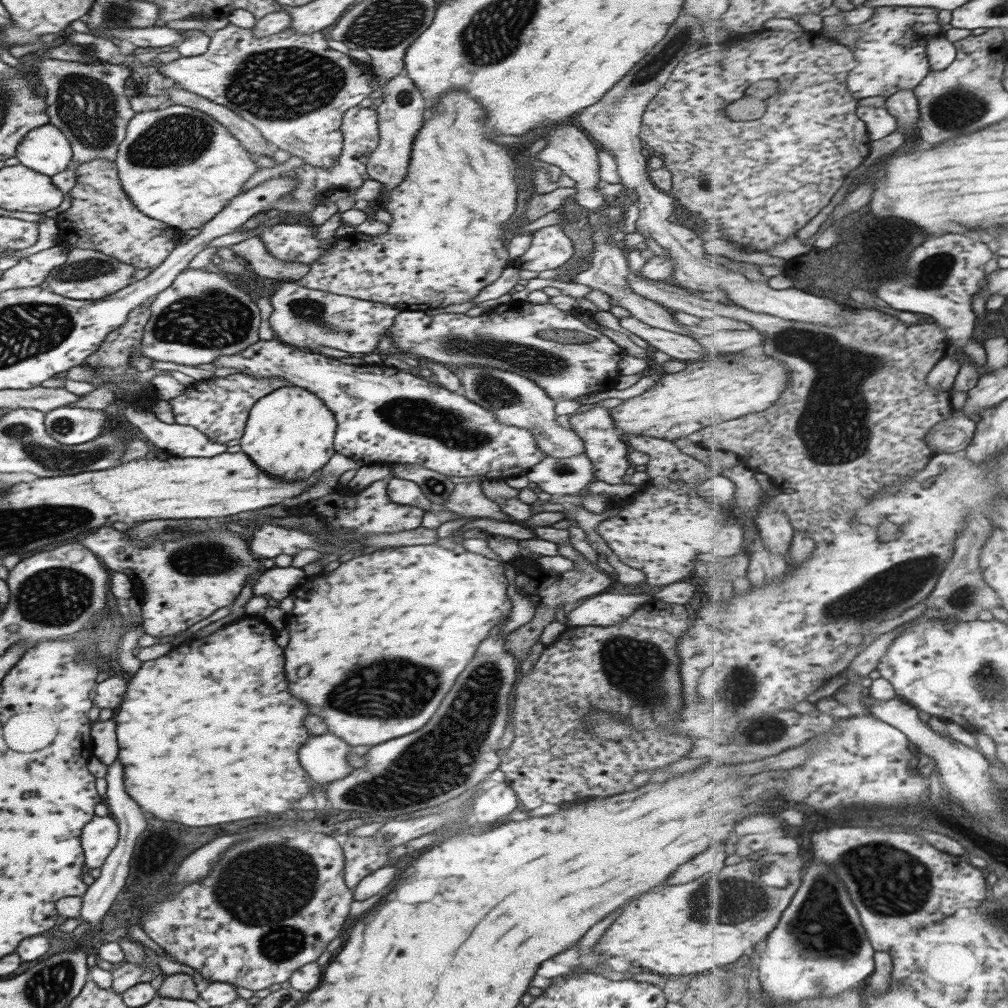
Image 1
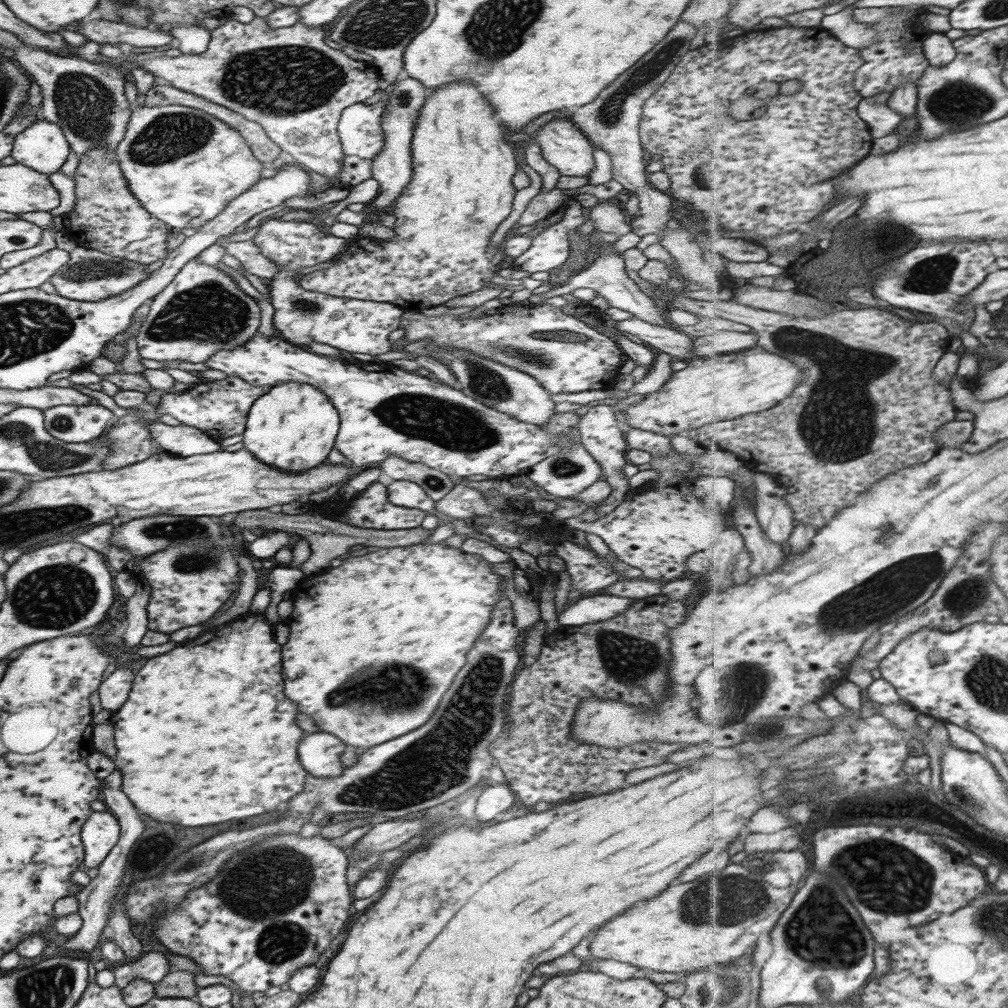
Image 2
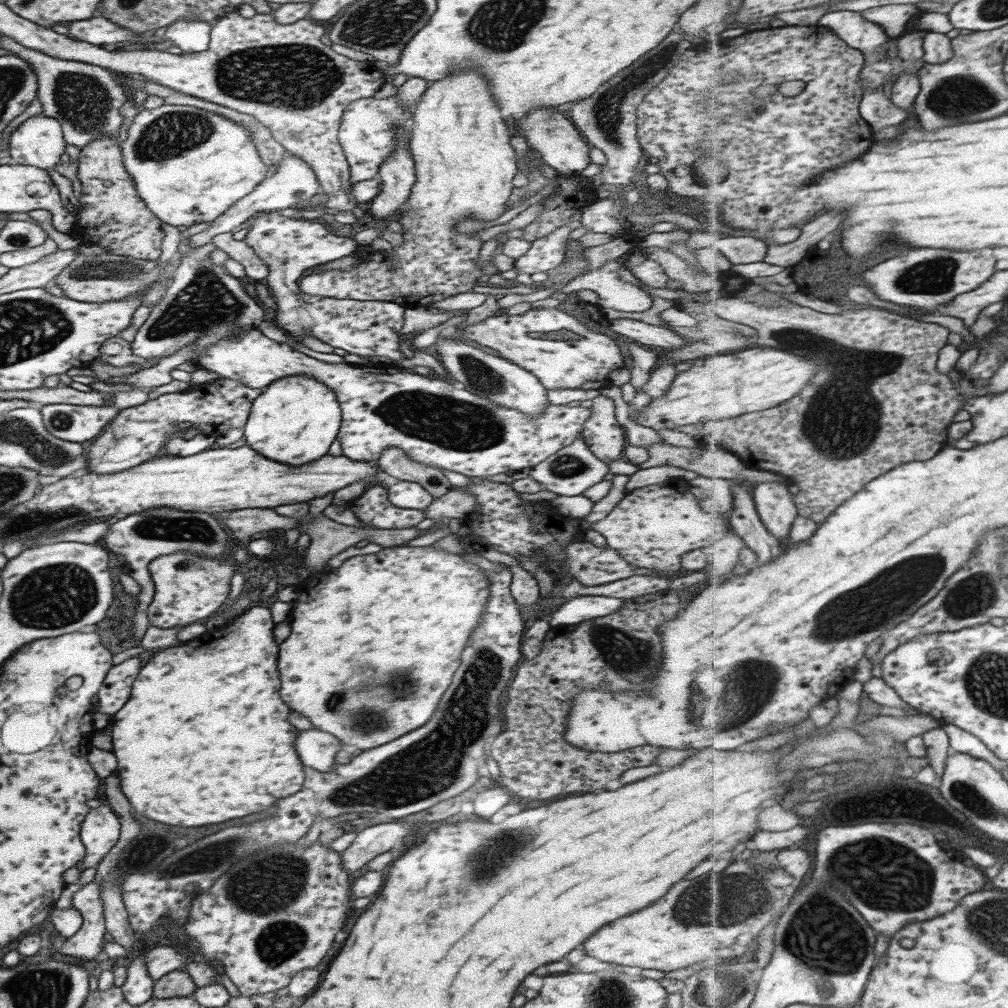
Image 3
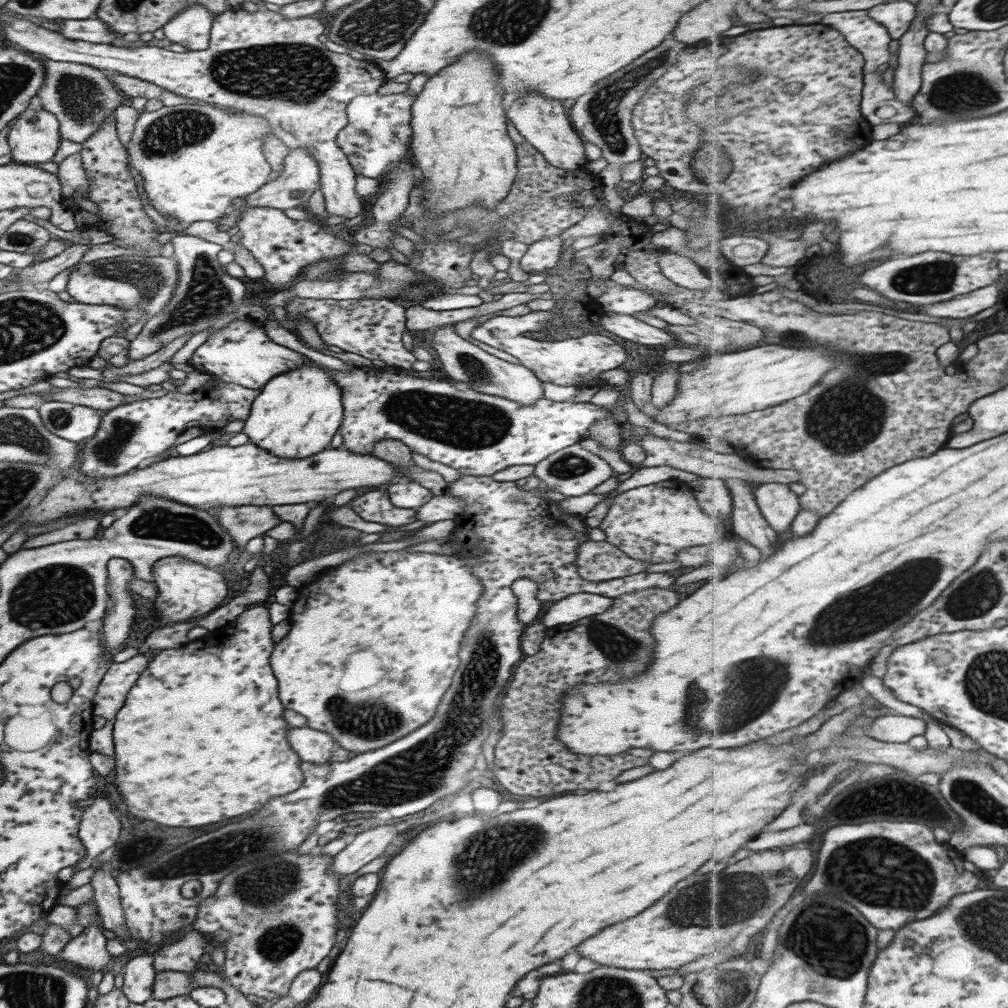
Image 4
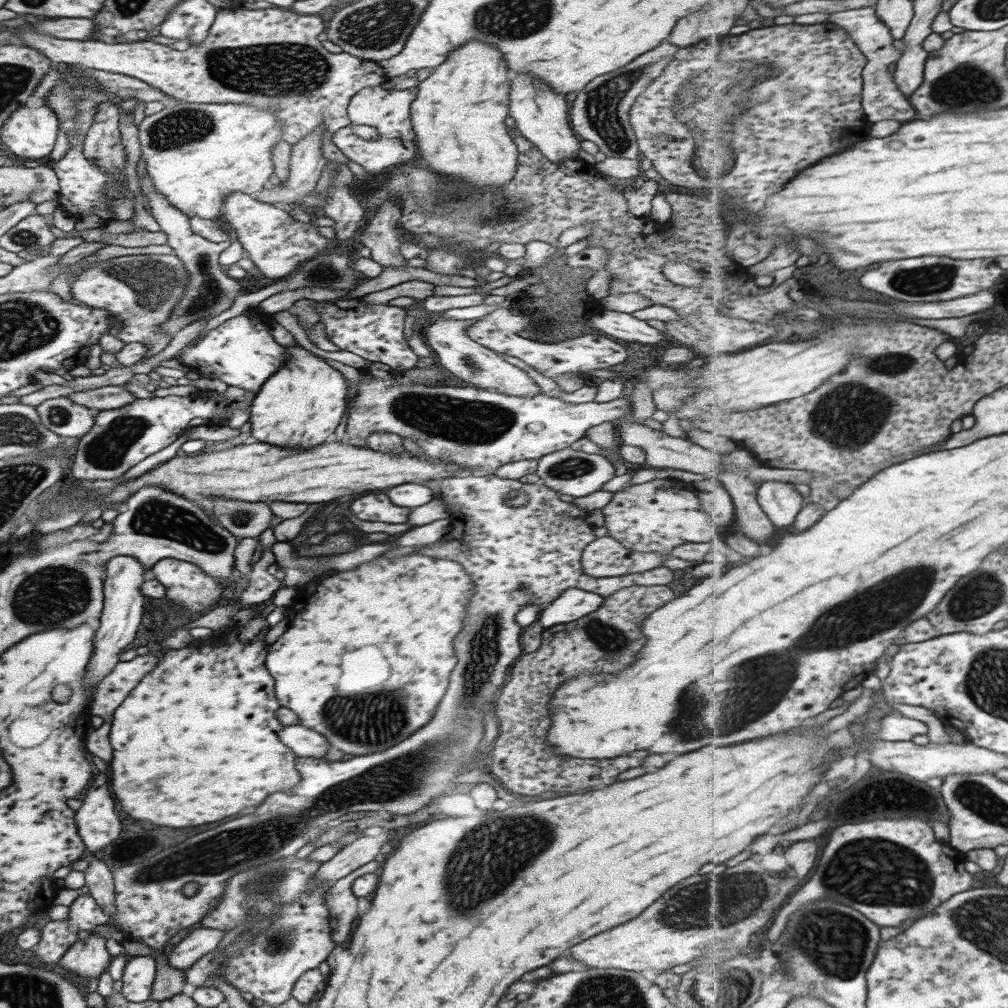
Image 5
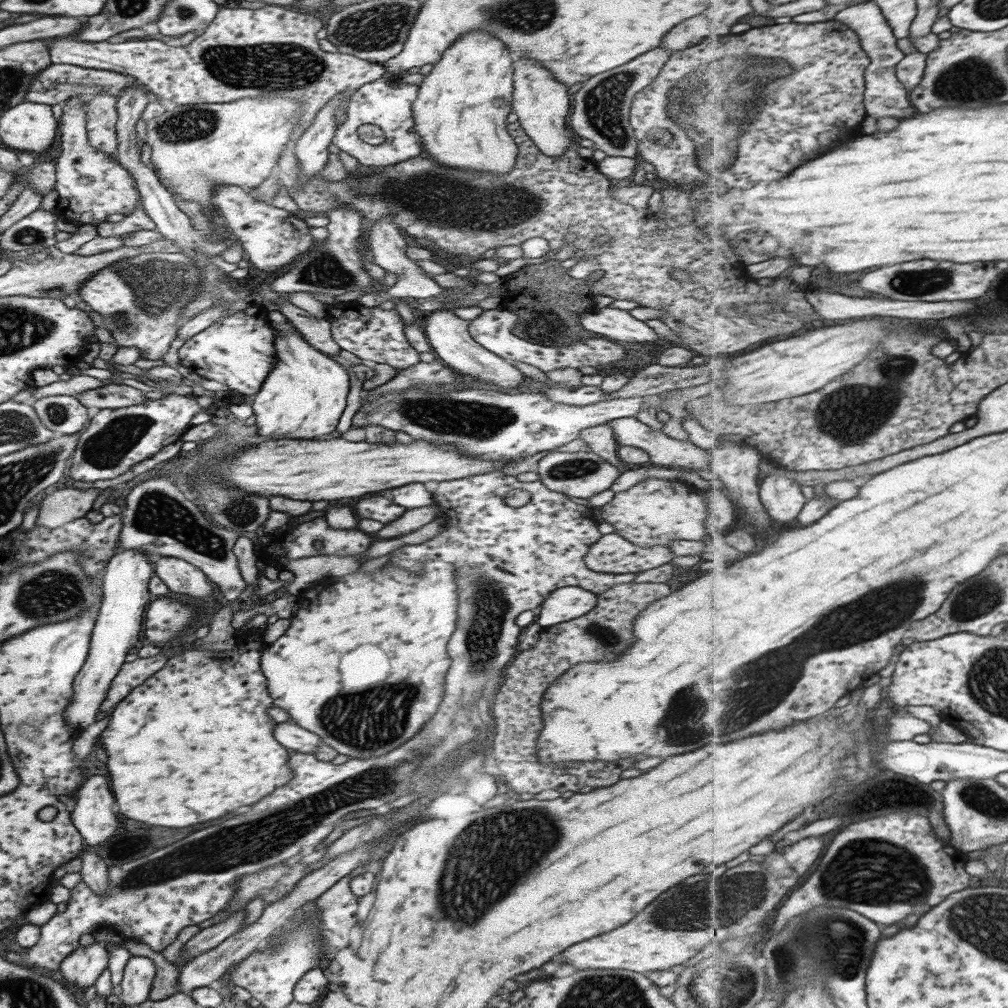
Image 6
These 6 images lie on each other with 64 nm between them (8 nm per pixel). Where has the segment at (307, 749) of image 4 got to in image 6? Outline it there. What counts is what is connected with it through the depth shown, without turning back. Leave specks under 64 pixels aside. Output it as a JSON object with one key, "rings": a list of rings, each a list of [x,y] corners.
{"rings":[[[281,722],[273,726],[273,738],[288,751],[297,751],[303,754],[313,754],[322,741],[315,734],[303,730],[300,726]]]}

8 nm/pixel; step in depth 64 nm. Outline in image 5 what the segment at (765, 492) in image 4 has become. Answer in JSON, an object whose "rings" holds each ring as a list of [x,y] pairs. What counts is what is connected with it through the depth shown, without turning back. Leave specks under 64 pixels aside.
{"rings":[[[764,482],[758,488],[758,501],[775,526],[791,526],[807,503],[789,482]]]}

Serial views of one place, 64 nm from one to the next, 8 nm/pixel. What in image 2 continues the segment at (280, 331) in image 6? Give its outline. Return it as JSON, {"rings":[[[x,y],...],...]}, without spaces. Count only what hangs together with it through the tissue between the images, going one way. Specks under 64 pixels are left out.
{"rings":[[[287,381],[275,383],[265,394],[253,402],[247,413],[247,420],[242,432],[243,449],[248,450],[259,462],[277,468],[281,472],[301,472],[321,464],[327,458],[327,452],[334,446],[338,431],[339,417],[337,410],[329,404],[327,396],[313,385]]]}

